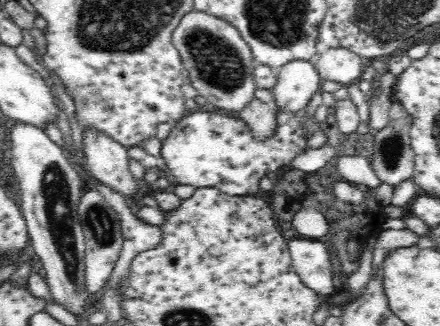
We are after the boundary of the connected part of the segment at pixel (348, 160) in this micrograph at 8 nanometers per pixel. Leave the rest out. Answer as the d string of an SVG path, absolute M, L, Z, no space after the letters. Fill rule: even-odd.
M348 155L338 157L336 161L337 171L342 179L356 184L374 189L381 184L380 178L376 176L372 164L368 157L361 155Z

